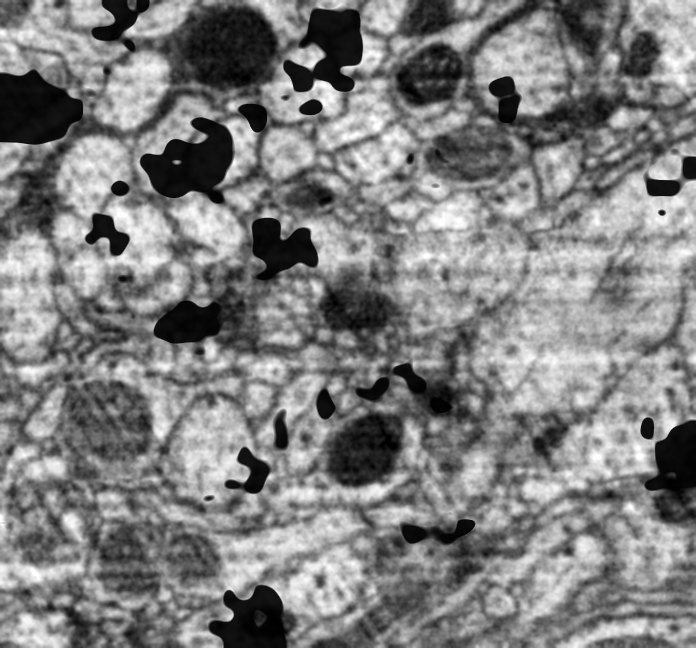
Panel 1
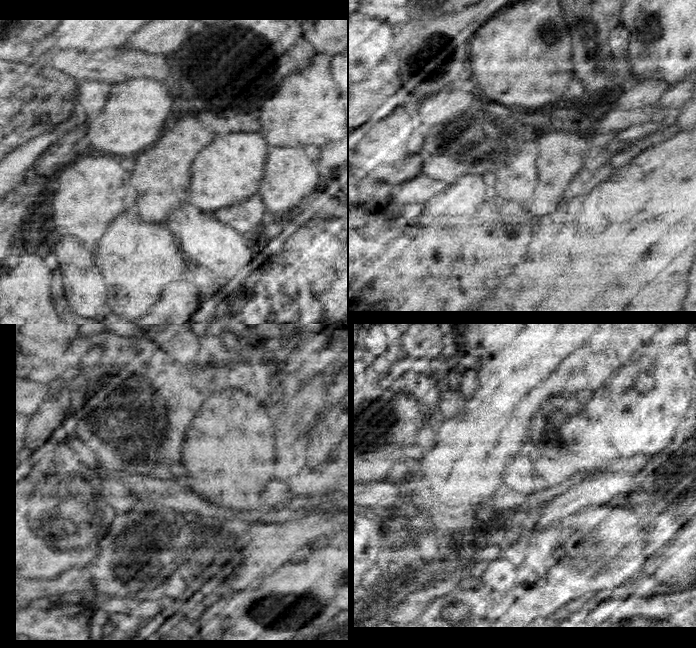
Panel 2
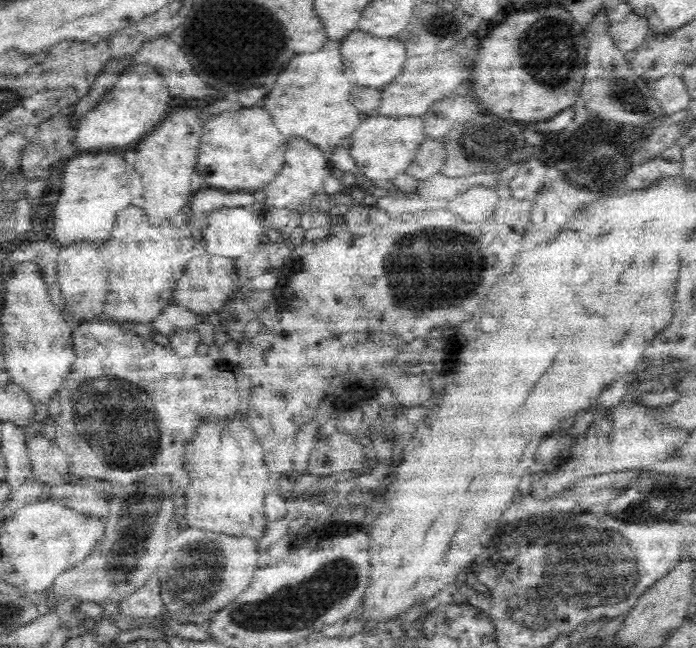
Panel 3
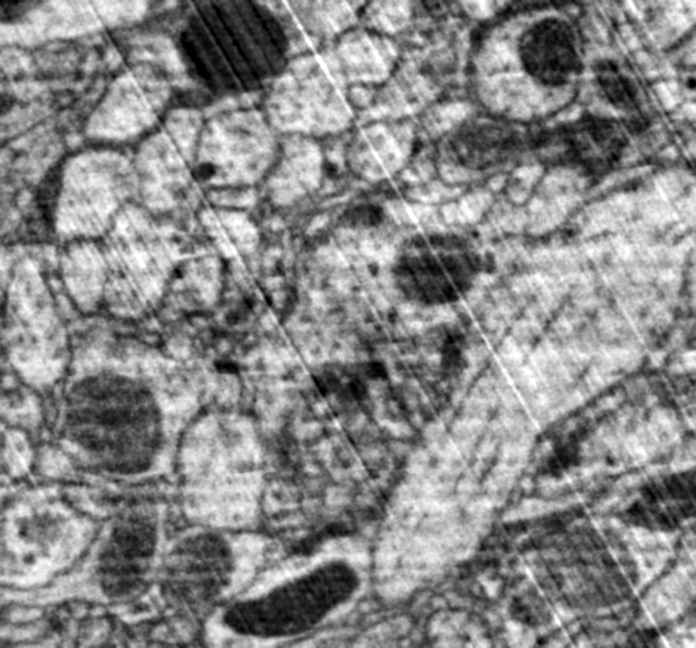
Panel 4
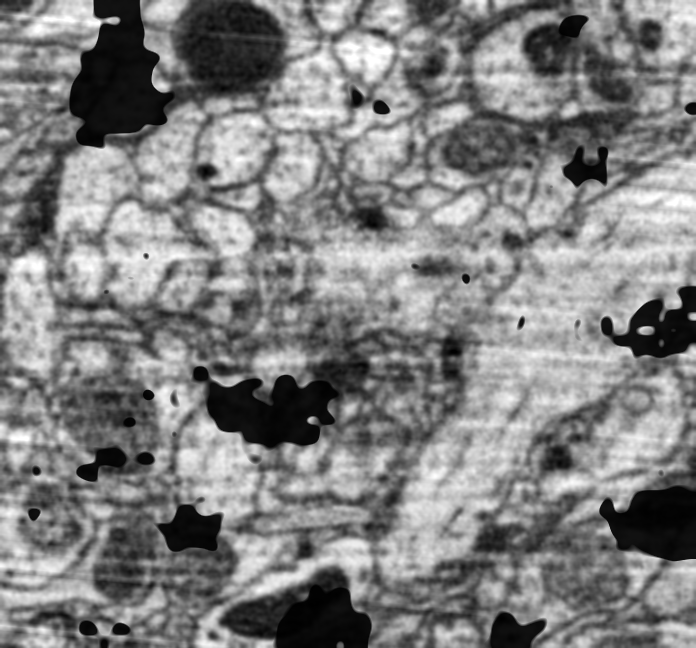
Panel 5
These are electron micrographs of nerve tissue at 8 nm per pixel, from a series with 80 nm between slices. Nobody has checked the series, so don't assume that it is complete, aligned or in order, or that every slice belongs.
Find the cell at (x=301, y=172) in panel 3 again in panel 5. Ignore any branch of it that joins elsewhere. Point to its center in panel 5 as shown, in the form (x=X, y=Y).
(x=295, y=171)

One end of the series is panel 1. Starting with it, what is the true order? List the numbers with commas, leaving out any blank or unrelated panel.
1, 2, 5, 4, 3

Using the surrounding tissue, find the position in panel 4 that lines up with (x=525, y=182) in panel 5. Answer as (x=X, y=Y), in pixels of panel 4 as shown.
(x=525, y=182)

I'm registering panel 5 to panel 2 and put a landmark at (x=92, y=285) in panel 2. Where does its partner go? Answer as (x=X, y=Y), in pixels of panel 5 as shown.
(x=93, y=265)

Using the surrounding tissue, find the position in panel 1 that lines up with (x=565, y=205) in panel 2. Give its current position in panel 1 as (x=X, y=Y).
(x=564, y=218)

